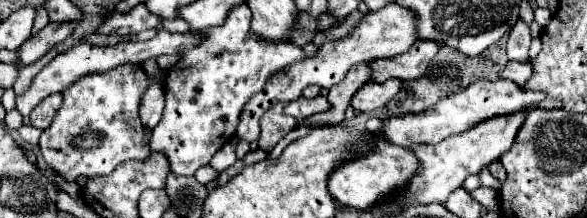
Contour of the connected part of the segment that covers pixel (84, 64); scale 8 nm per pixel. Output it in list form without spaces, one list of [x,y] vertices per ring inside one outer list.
[[[158,31],[158,35],[150,41],[126,41],[126,43],[116,43],[116,45],[110,45],[110,47],[98,47],[98,45],[90,45],[90,43],[78,43],[74,47],[70,47],[68,51],[64,53],[58,53],[38,75],[36,79],[32,81],[30,89],[16,97],[16,109],[28,117],[30,111],[42,101],[46,99],[48,95],[52,93],[58,93],[58,91],[64,91],[66,87],[70,87],[72,83],[76,83],[80,77],[84,75],[92,75],[92,73],[102,73],[102,71],[110,71],[118,65],[126,65],[126,63],[136,63],[136,65],[142,65],[146,59],[150,57],[158,57],[158,55],[178,55],[182,49],[192,49],[200,43],[202,39],[198,35],[194,35],[192,31],[190,33],[170,33],[170,31]]]

